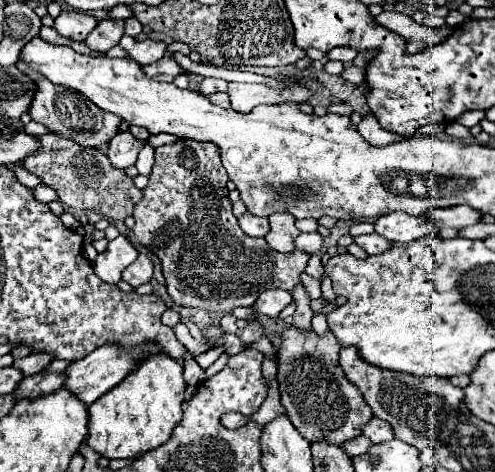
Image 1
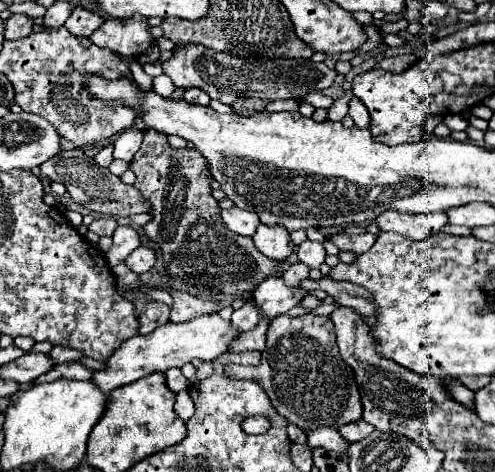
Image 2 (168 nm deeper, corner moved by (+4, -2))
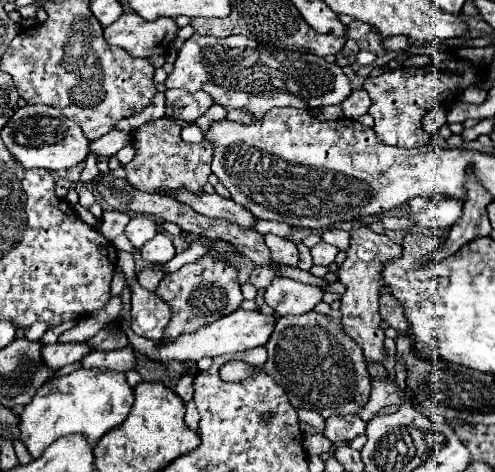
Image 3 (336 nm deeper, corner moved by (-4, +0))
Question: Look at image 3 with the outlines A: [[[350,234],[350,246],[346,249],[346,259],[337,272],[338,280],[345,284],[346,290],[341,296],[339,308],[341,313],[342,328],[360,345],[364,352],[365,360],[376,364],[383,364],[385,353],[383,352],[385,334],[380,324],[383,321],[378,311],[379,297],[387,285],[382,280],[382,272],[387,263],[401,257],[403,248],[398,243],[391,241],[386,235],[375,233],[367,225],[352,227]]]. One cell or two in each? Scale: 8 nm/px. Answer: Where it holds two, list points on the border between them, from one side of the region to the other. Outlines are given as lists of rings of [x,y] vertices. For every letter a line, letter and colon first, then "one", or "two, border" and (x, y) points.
A: one

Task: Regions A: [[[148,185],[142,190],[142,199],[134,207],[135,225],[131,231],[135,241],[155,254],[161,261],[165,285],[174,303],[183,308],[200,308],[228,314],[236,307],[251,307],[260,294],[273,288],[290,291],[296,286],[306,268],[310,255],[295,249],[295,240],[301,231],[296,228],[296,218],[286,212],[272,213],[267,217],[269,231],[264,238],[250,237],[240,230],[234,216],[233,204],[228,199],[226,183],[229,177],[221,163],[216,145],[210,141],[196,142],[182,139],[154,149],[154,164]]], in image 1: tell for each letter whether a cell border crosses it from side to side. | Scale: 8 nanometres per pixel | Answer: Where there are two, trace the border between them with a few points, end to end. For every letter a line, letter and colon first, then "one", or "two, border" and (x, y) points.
A: two, border (263, 238), (270, 246), (280, 252), (288, 252), (294, 249)

